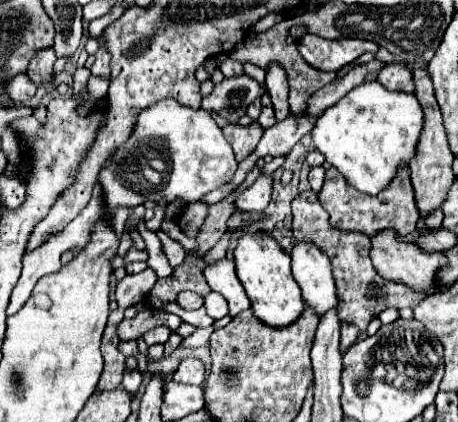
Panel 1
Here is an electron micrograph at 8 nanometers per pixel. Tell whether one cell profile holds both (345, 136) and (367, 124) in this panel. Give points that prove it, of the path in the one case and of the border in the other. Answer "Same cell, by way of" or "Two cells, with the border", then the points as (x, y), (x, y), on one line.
Same cell, by way of (356, 133)

